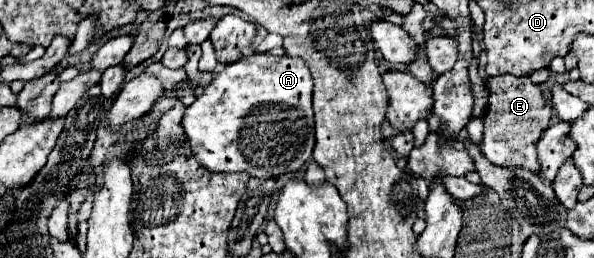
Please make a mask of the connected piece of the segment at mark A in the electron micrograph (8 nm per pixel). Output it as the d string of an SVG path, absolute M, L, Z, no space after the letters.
M251 54L233 64L219 68L203 94L187 106L181 126L185 138L197 162L211 172L249 172L257 178L277 178L287 172L297 172L309 158L315 146L313 130L313 108L311 108L311 72L301 58L291 56L271 56L271 54Z

